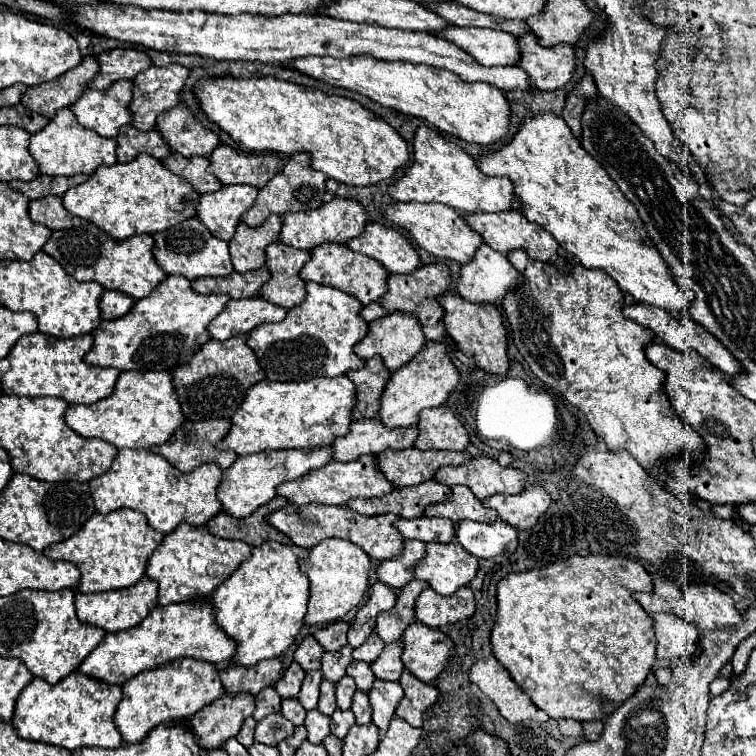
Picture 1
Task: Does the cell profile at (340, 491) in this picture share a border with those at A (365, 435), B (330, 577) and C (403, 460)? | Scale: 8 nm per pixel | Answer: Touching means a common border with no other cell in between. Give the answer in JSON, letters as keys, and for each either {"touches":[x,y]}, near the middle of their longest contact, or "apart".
{"A":{"touches":[354,459]},"B":"apart","C":{"touches":[382,474]}}

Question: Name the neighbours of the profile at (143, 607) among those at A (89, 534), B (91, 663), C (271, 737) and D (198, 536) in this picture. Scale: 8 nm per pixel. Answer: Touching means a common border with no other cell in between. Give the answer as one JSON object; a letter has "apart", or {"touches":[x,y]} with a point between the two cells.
{"A":{"touches":[110,589]},"B":{"touches":[132,627]},"C":"apart","D":{"touches":[157,586]}}

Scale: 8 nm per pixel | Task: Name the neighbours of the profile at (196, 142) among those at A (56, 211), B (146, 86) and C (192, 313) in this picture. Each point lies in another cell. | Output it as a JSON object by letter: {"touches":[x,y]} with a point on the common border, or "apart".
{"A":"apart","B":{"touches":[162,112]},"C":"apart"}

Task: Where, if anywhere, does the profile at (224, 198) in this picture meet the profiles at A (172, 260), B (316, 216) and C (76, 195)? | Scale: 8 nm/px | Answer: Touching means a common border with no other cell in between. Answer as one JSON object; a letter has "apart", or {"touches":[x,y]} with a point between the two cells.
{"A":{"touches":[210,231]},"B":"apart","C":{"touches":[196,205]}}

